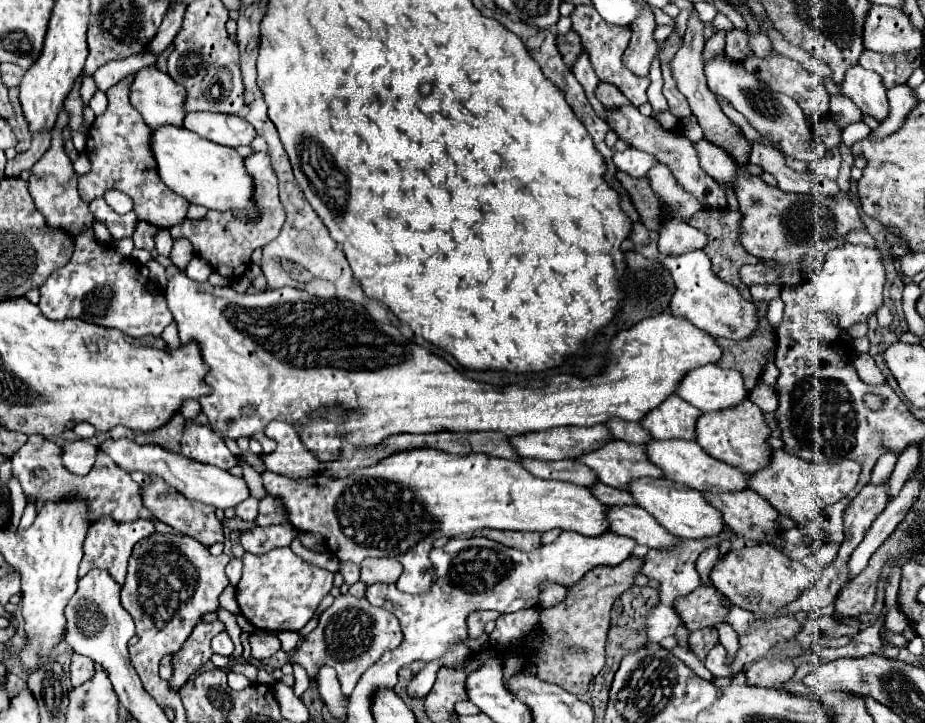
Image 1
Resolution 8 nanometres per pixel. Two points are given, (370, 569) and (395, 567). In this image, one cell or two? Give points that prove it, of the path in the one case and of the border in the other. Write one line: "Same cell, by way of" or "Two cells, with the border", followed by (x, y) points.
Same cell, by way of (383, 567)

